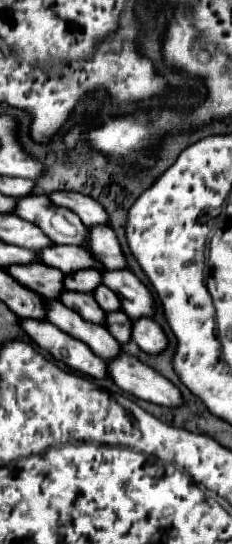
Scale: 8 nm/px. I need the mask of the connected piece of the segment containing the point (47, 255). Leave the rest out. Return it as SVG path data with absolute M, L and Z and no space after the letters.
M54 245L48 249L38 251L38 255L42 257L42 261L50 267L56 267L60 271L82 271L82 267L94 267L98 271L106 271L106 267L102 267L102 263L94 263L94 259L90 259L90 251L86 251L84 247L74 247L74 245Z

